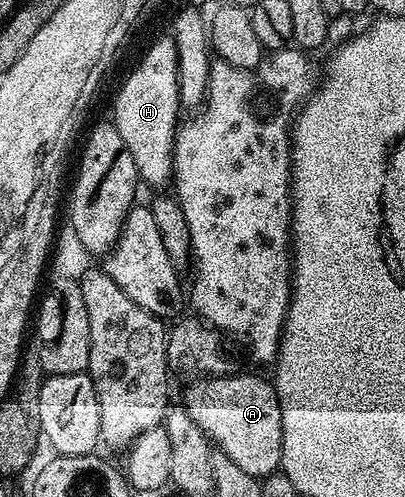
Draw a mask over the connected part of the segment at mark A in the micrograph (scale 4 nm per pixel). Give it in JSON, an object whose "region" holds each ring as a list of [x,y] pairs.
{"region":[[[238,374],[235,378],[202,378],[186,390],[184,405],[188,416],[205,432],[207,438],[221,453],[228,456],[248,476],[259,480],[275,473],[282,464],[282,413],[273,381],[257,378],[254,374]]]}

